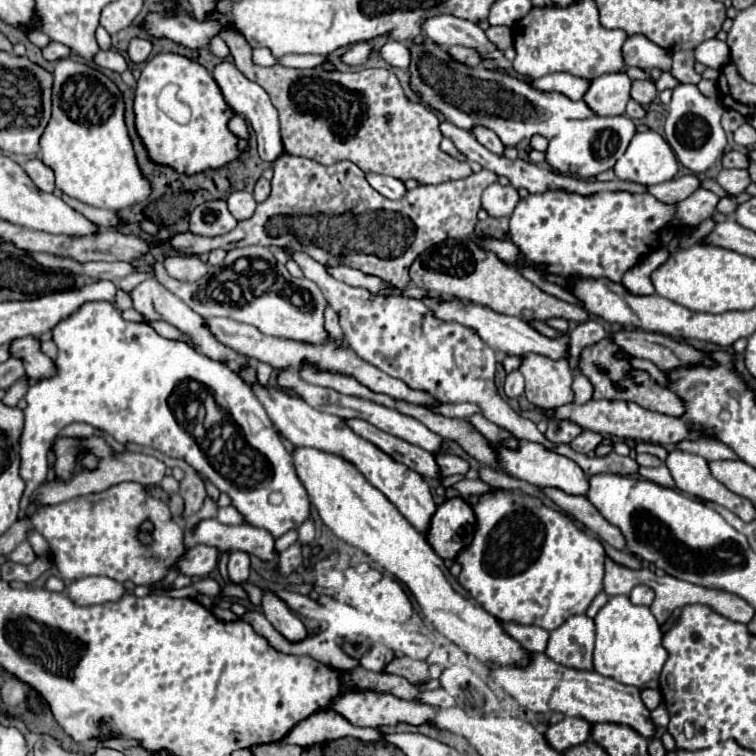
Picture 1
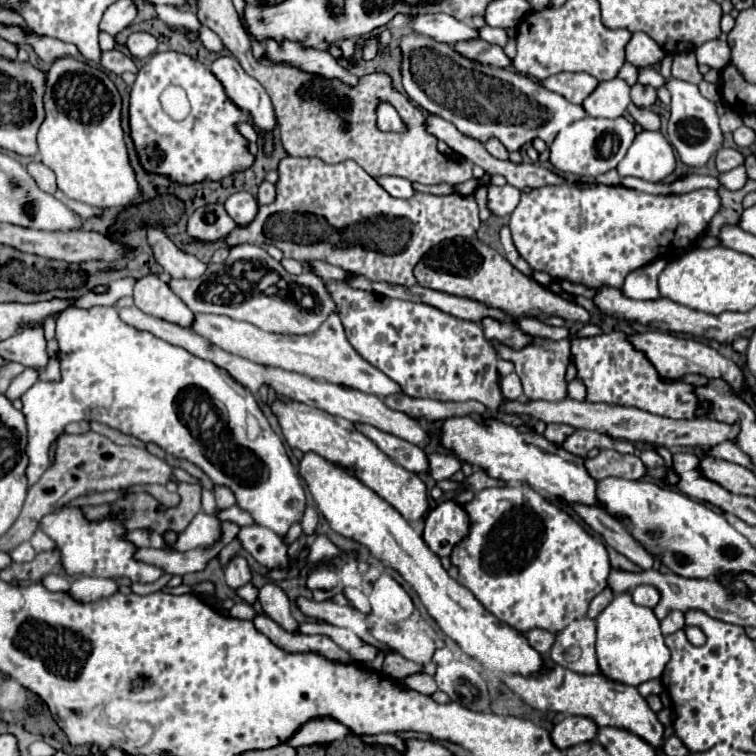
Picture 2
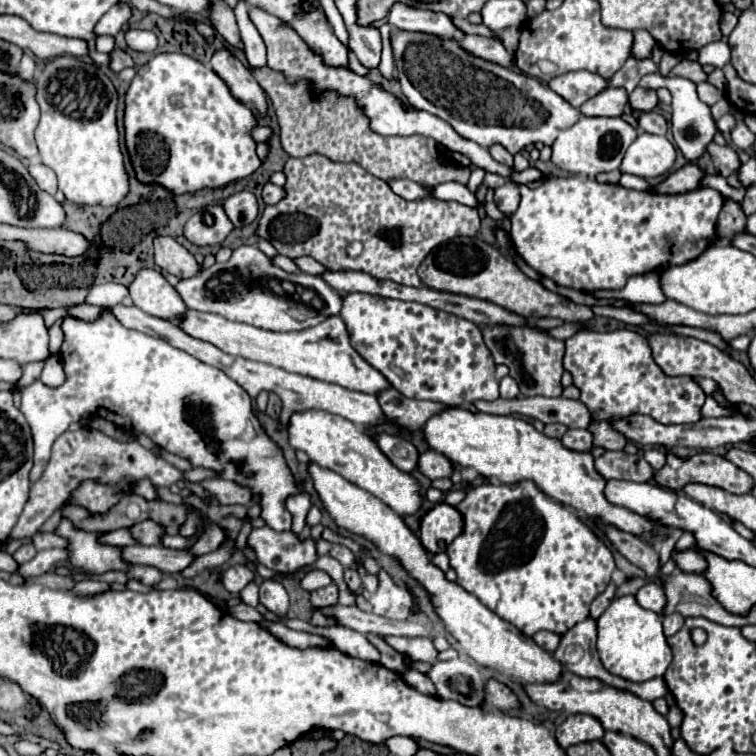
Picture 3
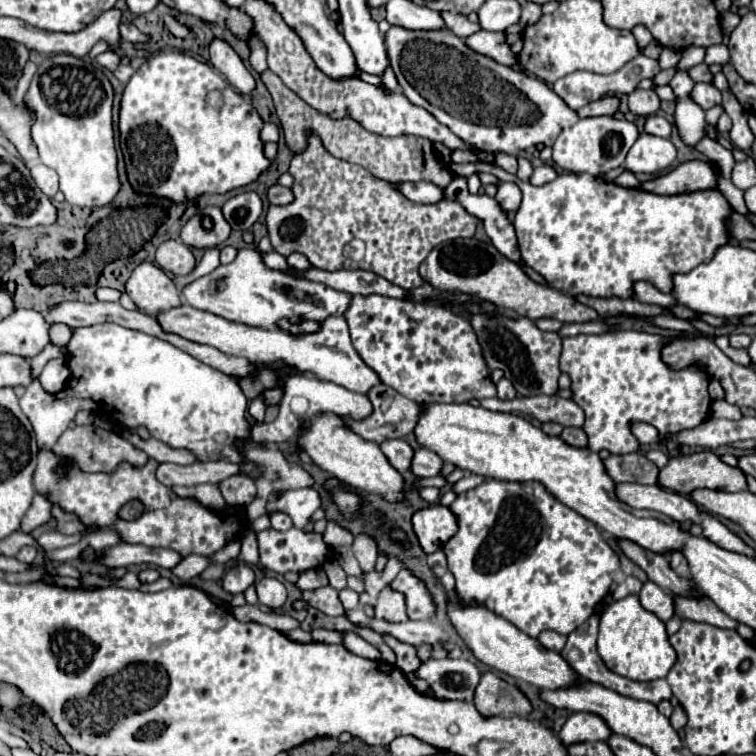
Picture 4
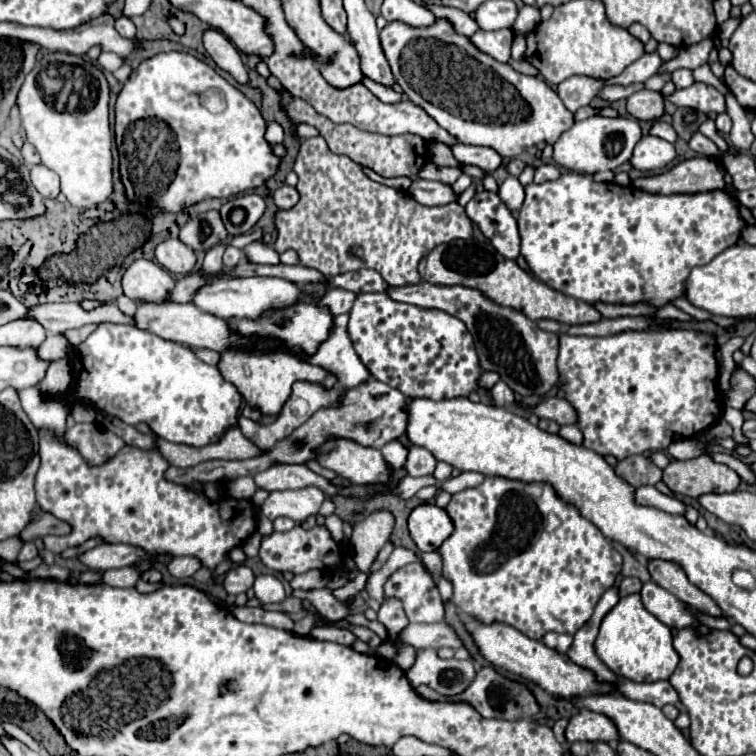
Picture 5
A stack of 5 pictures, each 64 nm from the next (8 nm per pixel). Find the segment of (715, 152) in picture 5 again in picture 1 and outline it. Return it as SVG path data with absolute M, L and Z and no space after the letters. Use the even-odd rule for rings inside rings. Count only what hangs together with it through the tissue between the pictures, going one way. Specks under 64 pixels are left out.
M734 150L722 154L722 168L746 168L746 166L748 166L748 156L744 158L744 154Z

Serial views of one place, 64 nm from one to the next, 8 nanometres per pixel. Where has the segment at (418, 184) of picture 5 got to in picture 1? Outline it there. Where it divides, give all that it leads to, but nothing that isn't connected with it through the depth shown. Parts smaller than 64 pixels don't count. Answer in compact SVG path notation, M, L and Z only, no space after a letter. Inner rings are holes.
M366 174L366 176L368 176L368 182L372 184L372 188L376 188L382 196L386 196L390 200L400 200L408 192L404 182L398 178L382 176L382 174Z

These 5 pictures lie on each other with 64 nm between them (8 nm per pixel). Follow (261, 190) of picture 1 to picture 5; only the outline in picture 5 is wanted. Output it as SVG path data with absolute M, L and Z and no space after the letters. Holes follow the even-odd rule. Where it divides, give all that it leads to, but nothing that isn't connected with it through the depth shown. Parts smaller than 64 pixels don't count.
M282 186L274 192L274 202L280 210L290 210L296 206L296 202L300 200L300 194L294 186Z

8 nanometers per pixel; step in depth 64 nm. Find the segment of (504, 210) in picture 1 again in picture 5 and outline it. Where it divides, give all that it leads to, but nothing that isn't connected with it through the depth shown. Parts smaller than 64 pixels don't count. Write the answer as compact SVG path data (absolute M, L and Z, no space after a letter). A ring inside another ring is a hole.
M508 176L508 178L504 180L504 184L500 186L500 190L498 190L498 196L502 198L502 202L504 202L512 212L516 212L516 210L520 210L522 204L524 204L524 186L518 182L516 176Z

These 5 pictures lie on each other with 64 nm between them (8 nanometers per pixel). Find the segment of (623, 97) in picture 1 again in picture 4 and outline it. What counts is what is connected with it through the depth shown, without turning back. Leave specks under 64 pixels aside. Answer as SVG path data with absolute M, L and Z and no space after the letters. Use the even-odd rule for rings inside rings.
M606 96L604 100L596 100L586 104L584 108L578 110L578 118L588 118L588 116L612 116L618 110L618 98L616 96Z

